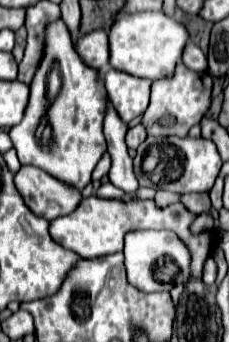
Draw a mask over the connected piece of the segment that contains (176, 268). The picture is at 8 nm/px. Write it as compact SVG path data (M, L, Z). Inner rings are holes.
M130 231L126 235L124 257L130 285L144 293L170 291L174 283L190 281L190 249L174 231Z

